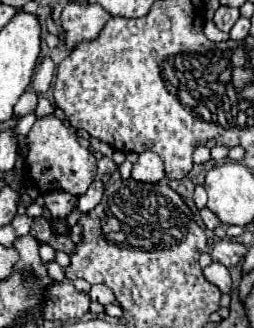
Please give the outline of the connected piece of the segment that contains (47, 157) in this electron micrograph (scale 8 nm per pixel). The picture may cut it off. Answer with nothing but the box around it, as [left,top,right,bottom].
[27,114,95,196]

